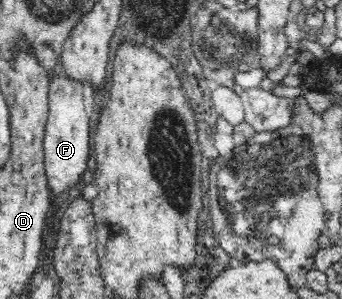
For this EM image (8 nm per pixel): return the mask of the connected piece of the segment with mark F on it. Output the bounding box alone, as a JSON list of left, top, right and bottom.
[44,72,89,198]

